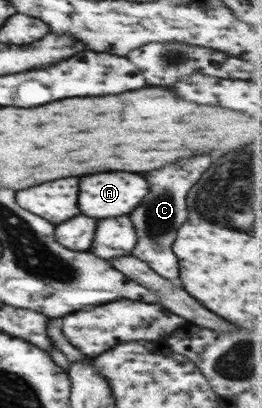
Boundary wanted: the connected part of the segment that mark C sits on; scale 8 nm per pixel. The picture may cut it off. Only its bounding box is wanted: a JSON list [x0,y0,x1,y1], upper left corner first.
[130,155,212,281]

